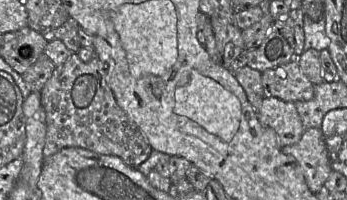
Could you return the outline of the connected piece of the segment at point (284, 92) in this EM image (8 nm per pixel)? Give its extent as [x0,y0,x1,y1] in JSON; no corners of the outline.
[262,58,314,103]

